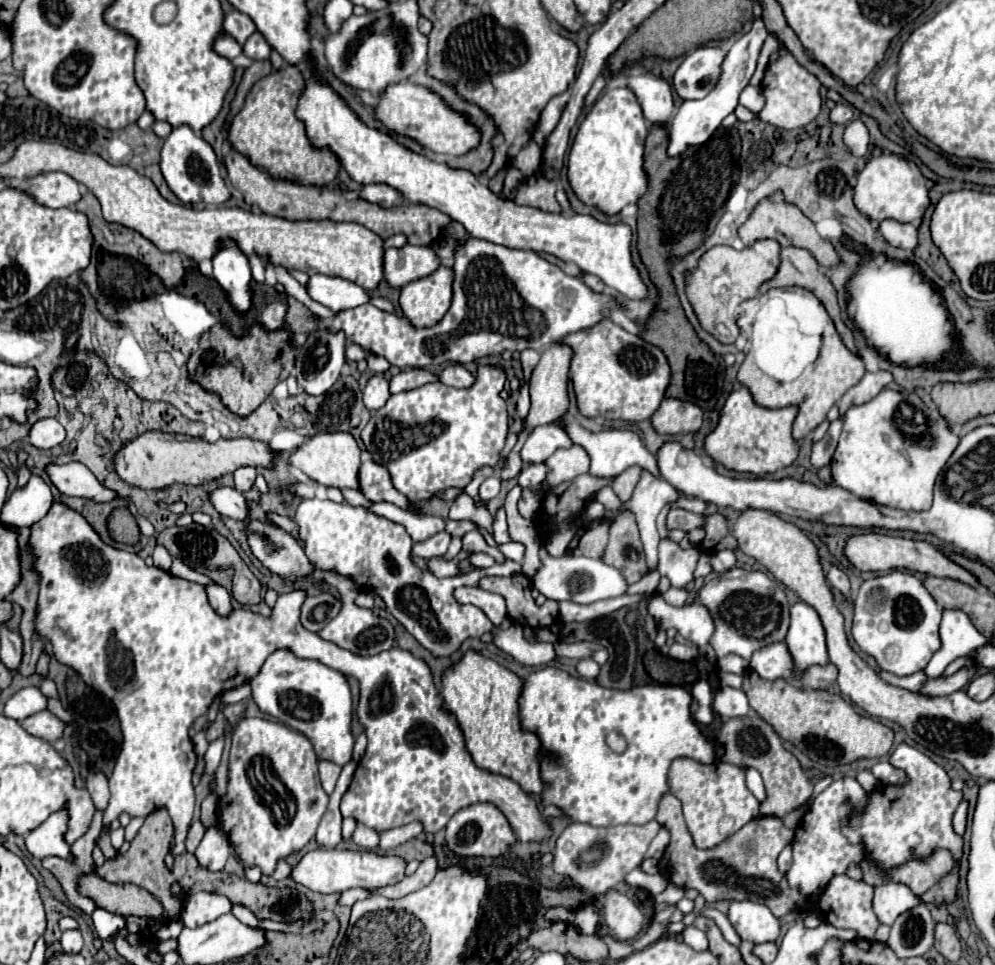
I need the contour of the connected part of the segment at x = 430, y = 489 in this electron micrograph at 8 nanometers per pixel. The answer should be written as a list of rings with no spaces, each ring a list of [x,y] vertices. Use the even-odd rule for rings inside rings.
[[[482,367],[472,389],[428,383],[392,395],[364,427],[362,441],[374,461],[388,467],[394,487],[412,501],[430,499],[432,493],[450,487],[464,489],[478,467],[504,467],[500,451],[508,435],[508,413],[504,399],[498,395],[504,381],[500,369]]]

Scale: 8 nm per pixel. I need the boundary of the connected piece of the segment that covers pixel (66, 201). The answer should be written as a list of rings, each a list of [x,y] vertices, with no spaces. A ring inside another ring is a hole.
[[[46,173],[20,185],[22,191],[30,193],[38,203],[46,207],[76,207],[82,199],[80,185],[66,173]]]

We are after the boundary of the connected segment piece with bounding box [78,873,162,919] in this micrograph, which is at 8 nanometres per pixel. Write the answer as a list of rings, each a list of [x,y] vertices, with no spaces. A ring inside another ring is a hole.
[[[96,873],[80,877],[80,891],[110,913],[130,917],[162,917],[162,905],[144,889],[126,883],[106,883]]]

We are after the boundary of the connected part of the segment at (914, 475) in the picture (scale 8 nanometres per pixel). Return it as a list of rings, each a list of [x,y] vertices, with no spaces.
[[[884,389],[872,401],[856,405],[842,417],[842,435],[832,457],[832,481],[860,499],[902,511],[928,511],[932,507],[934,481],[958,445],[958,435],[948,429],[938,409],[928,409],[916,393]]]

